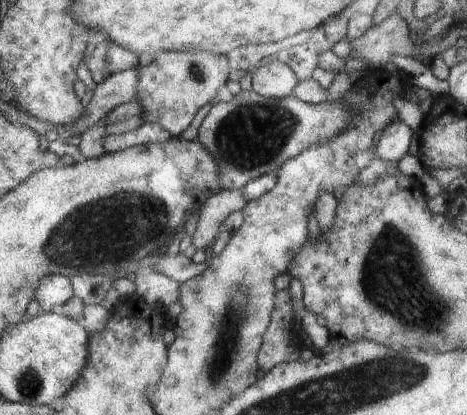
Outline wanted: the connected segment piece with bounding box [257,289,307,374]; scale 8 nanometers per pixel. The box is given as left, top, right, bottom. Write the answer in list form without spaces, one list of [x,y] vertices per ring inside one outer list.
[[[288,290],[277,291],[271,321],[257,352],[257,363],[262,374],[279,364],[294,362],[307,353],[299,340],[302,331],[300,318],[294,313]]]

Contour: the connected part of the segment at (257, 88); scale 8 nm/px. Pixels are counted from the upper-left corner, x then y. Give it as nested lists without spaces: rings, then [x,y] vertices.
[[[276,59],[254,69],[251,90],[263,97],[279,99],[293,95],[298,83],[292,69]]]

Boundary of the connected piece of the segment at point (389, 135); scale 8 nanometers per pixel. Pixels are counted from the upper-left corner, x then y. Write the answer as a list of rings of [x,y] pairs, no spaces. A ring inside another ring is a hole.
[[[401,122],[401,124],[388,124],[385,133],[377,144],[377,157],[390,162],[389,164],[398,164],[406,154],[410,142],[412,142],[412,130]]]

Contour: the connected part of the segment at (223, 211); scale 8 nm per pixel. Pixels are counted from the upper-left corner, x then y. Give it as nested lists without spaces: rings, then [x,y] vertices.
[[[220,190],[200,207],[195,233],[191,236],[190,253],[205,250],[214,243],[224,227],[224,220],[232,212],[240,212],[246,204],[243,191]]]

